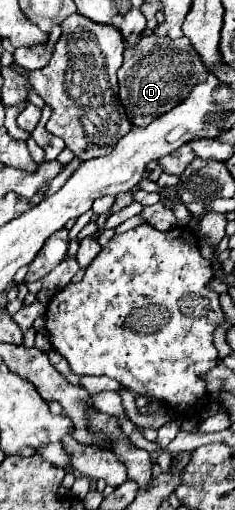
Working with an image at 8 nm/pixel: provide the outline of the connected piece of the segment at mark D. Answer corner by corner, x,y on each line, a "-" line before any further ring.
141,38
137,46
125,48
125,62
117,76
119,98
133,126
147,126
157,116
169,112
177,102
187,98
193,86
207,78
207,68
189,38

